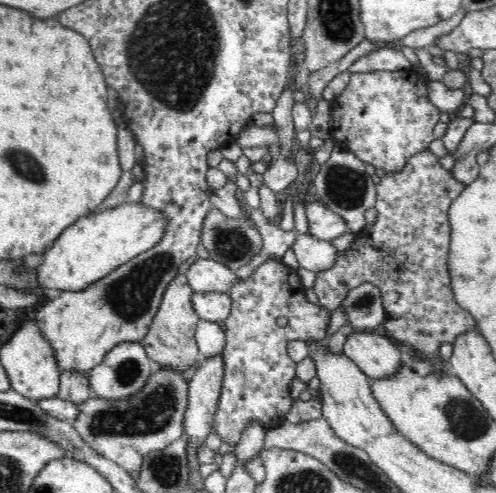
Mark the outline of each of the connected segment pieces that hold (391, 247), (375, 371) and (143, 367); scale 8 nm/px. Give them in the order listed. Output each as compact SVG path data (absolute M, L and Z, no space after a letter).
M429 150L411 155L402 171L386 172L376 184L376 221L356 234L351 245L338 253L334 266L315 274L313 290L322 306L332 313L342 305L342 301L352 288L364 282L371 282L382 293L384 311L387 315L384 328L388 334L418 353L430 353L422 355L422 358L439 358L443 342L454 346L455 339L464 331L477 330L475 319L454 300L450 273L446 268L447 247L450 246L447 207L450 206L450 202L454 202L454 198L458 198L464 186L466 183L454 179L450 168L444 168L440 164L440 159Z
M354 332L344 344L344 354L370 378L387 378L398 370L402 355L396 346L374 332Z
M121 343L109 351L100 364L89 373L89 387L93 394L106 400L128 398L142 392L149 382L153 363L140 343Z

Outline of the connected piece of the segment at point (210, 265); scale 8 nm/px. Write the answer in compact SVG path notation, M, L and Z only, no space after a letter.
M196 258L190 262L187 271L188 282L194 291L218 290L229 292L238 282L238 278L231 268L212 258Z

